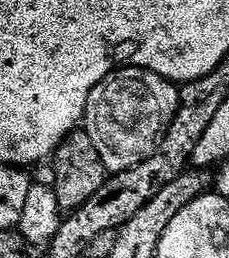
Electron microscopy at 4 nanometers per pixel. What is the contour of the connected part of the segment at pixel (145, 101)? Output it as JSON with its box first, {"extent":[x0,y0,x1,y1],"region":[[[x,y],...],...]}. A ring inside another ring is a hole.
{"extent":[83,68,180,173],"region":[[[116,68],[110,76],[103,78],[103,82],[91,90],[85,103],[83,130],[91,138],[95,150],[99,150],[99,158],[103,158],[106,173],[126,172],[139,166],[139,162],[147,162],[147,158],[155,154],[159,142],[163,142],[165,131],[171,126],[180,104],[178,85],[146,68]]]}

